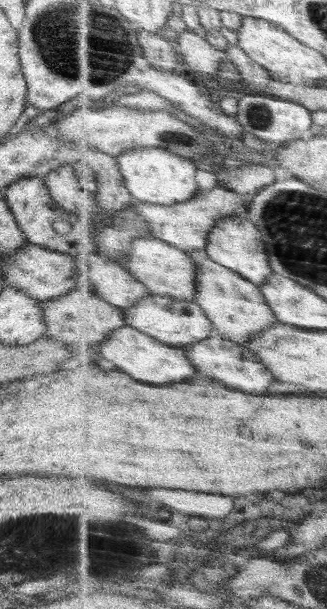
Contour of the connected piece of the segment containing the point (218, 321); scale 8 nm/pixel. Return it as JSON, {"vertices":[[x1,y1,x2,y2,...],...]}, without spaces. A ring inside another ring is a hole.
{"vertices":[[206,254,198,258,198,292,194,301,199,304,209,319,213,320,218,334,223,338,241,343,251,343,262,331,272,328,277,322,281,322,273,308,269,305,260,284,247,279,217,263]]}

